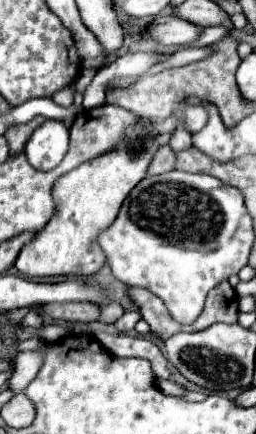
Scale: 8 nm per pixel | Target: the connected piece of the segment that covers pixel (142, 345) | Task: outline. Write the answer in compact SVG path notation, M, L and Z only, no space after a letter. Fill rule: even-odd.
M96 332L96 340L112 354L120 357L146 358L152 362L152 370L156 374L156 379L166 380L170 376L168 372L168 362L162 356L160 348L152 344L146 338L130 336L130 334L108 334L108 332Z

